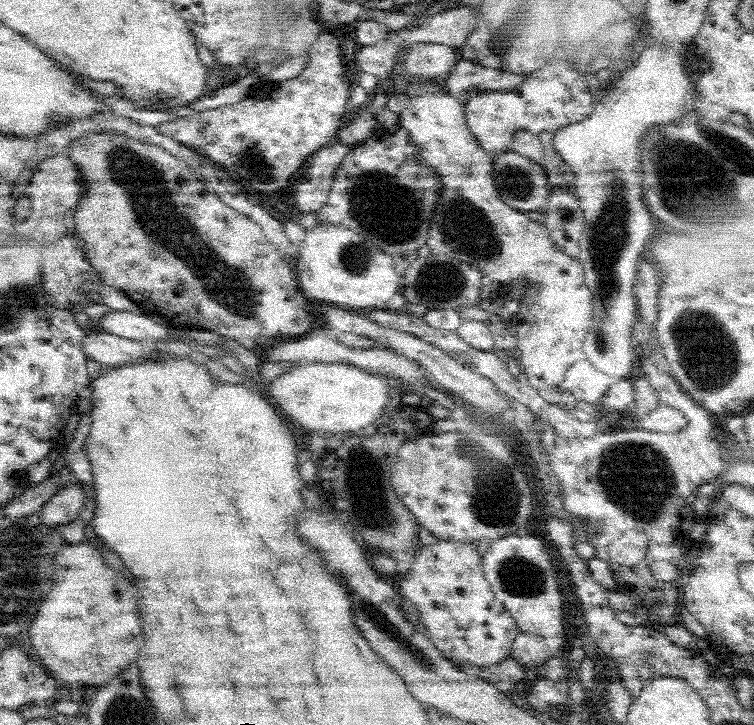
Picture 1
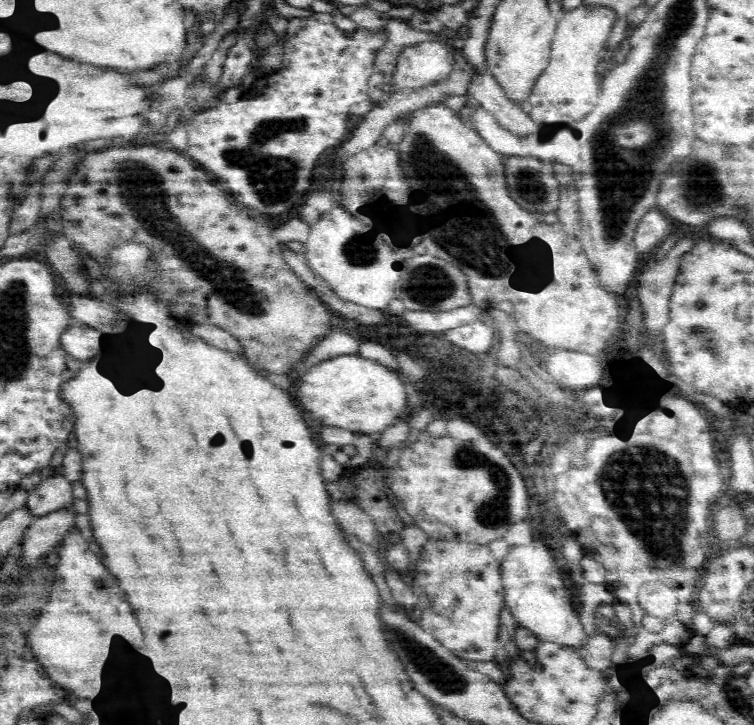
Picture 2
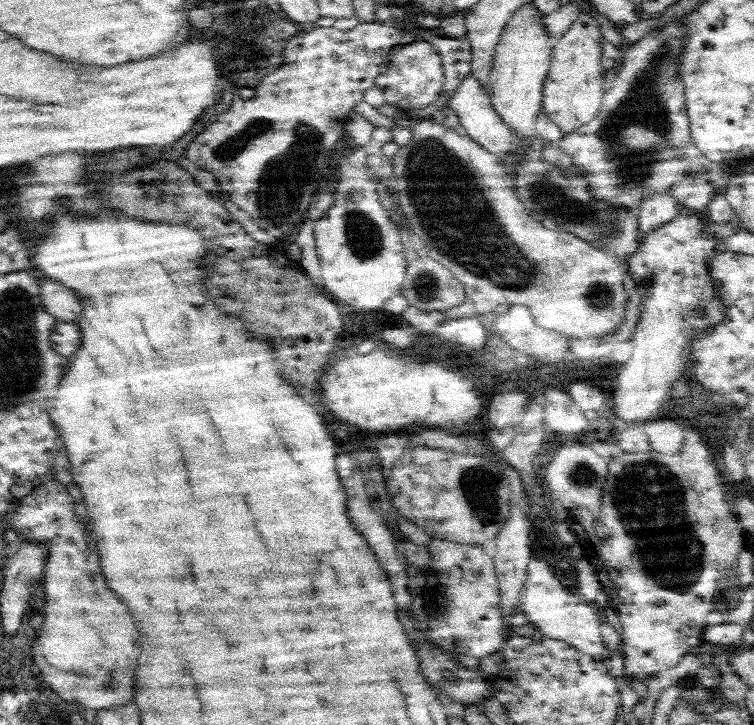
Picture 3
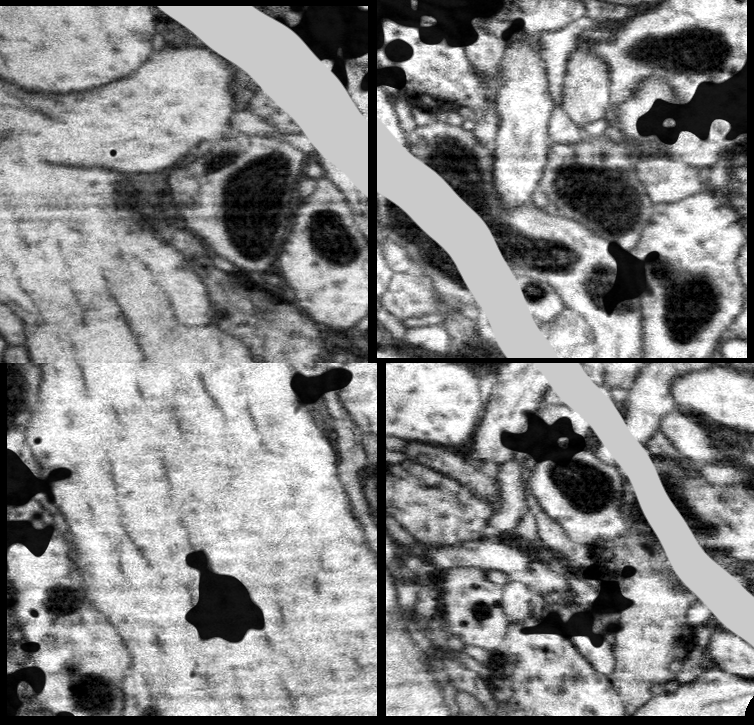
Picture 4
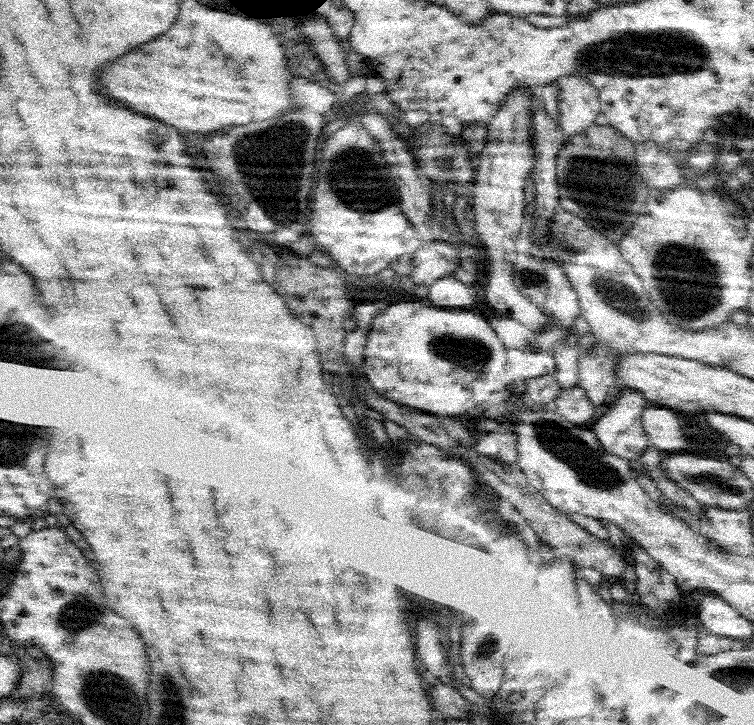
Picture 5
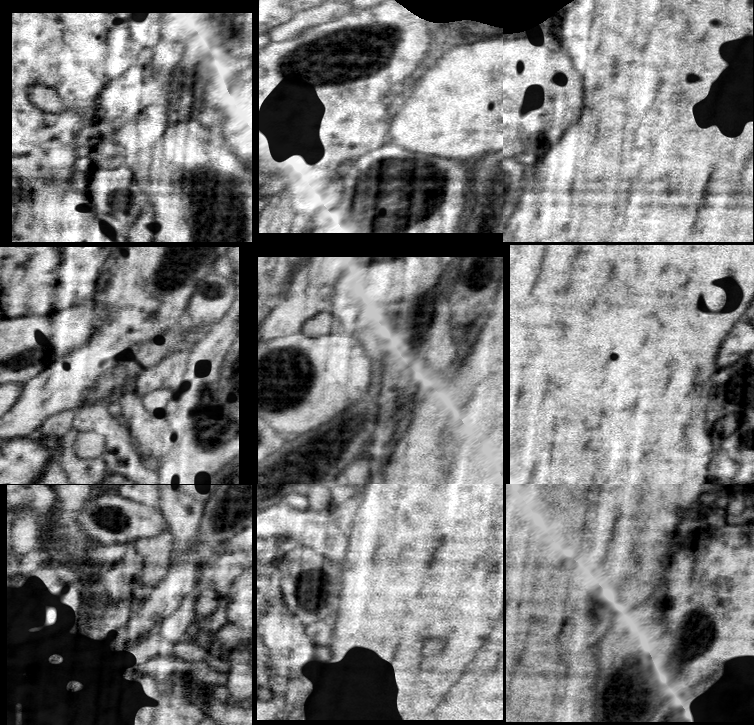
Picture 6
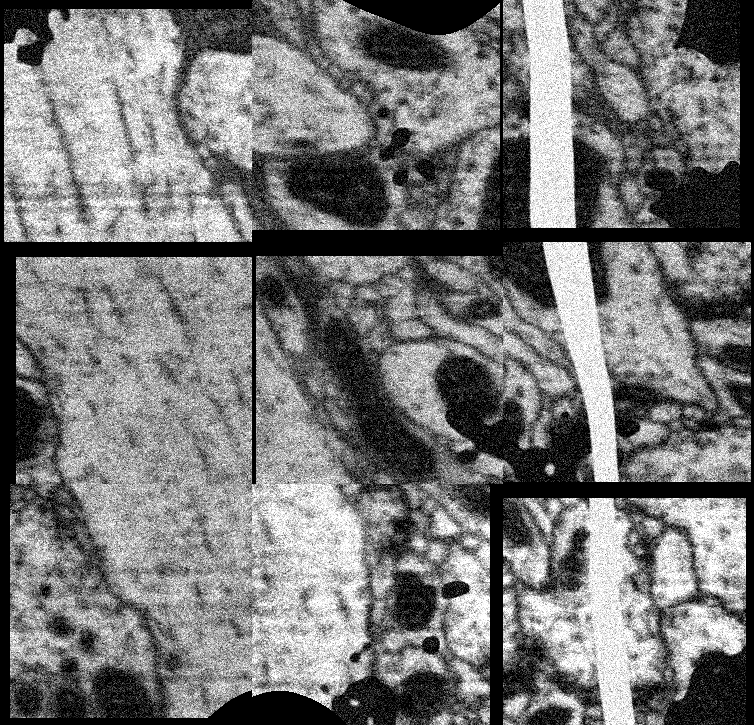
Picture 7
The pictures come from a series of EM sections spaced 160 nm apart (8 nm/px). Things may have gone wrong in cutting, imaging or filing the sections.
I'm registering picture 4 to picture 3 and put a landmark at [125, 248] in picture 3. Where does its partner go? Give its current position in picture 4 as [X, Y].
[94, 273]

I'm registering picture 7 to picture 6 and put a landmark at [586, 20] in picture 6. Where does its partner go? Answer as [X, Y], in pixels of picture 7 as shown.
[156, 23]

